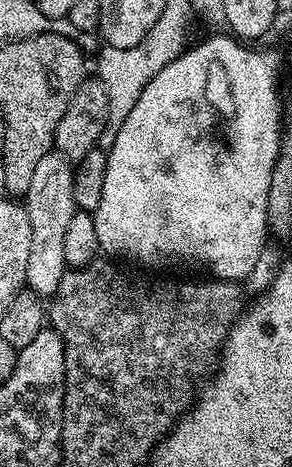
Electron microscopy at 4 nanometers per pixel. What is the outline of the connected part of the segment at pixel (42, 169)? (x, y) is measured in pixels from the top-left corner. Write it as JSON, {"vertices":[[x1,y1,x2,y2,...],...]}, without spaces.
{"vertices":[[55,150,38,161,26,197,30,214,30,262,26,262,26,288,41,298,51,298,66,271,65,235,70,218,78,209,74,202,73,161]]}

